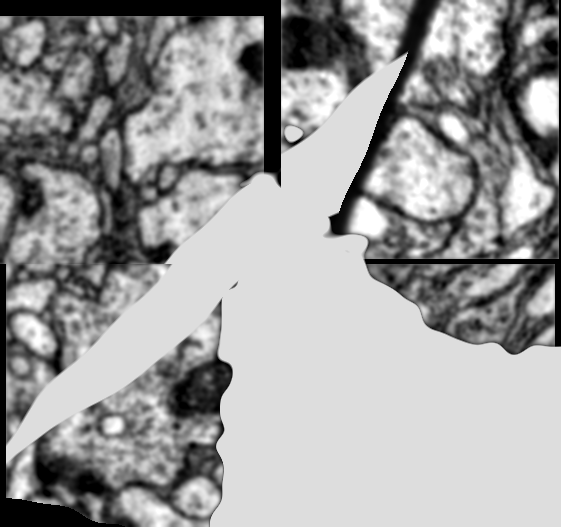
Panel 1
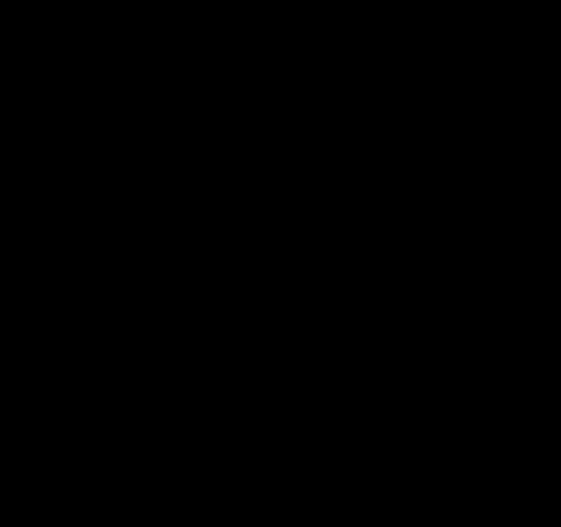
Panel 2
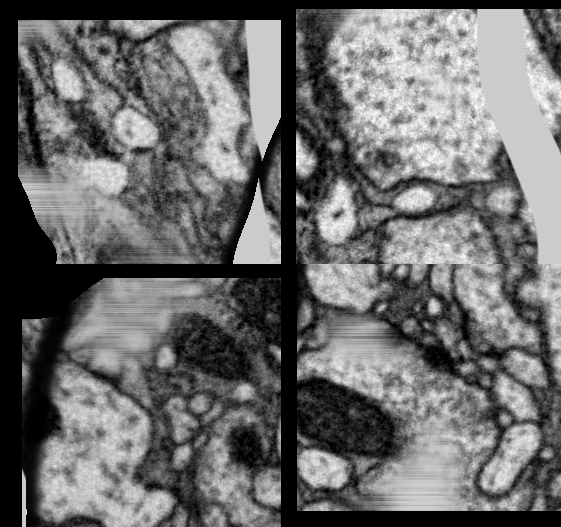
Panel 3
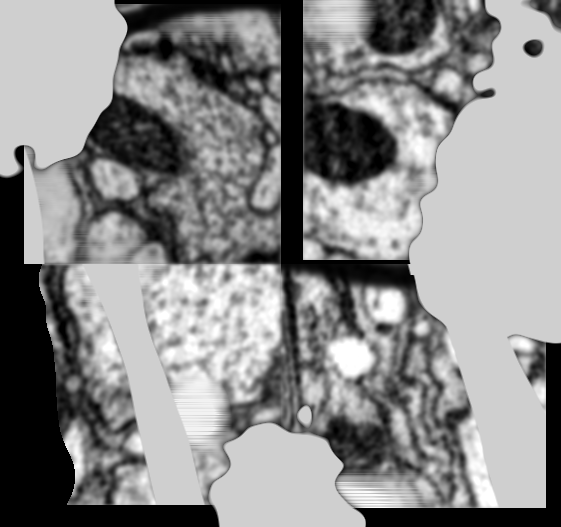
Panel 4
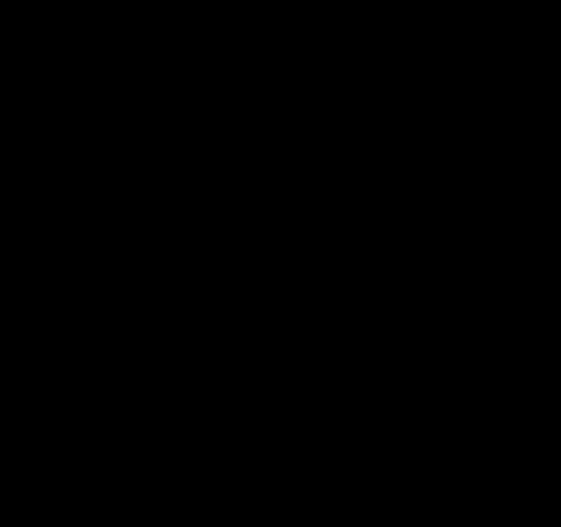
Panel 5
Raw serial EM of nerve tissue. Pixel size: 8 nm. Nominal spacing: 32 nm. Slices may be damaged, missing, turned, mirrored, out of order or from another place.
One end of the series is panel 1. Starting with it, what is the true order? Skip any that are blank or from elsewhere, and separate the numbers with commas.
1, 4, 3

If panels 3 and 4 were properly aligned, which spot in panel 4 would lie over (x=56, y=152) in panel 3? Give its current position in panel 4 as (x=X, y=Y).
(x=308, y=325)

